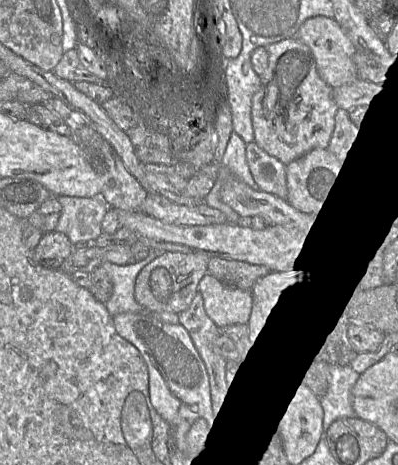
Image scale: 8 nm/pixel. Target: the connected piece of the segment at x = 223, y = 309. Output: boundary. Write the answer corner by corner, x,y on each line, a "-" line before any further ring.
206,273
198,283
198,291
206,314
219,328
248,321
252,306
251,290
228,285

